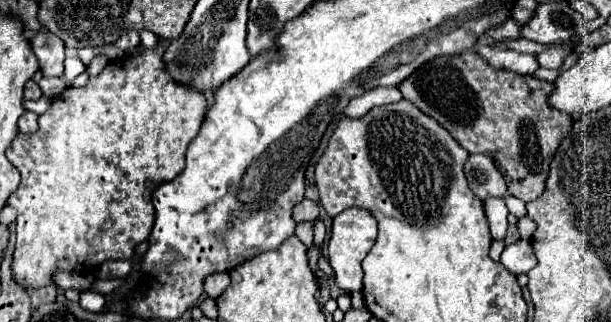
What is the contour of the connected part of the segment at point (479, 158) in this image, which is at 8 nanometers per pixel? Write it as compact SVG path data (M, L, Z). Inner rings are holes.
M471 154L465 164L465 176L469 182L469 188L477 198L487 200L491 196L503 198L507 194L507 184L503 174L497 170L493 160L483 154Z

